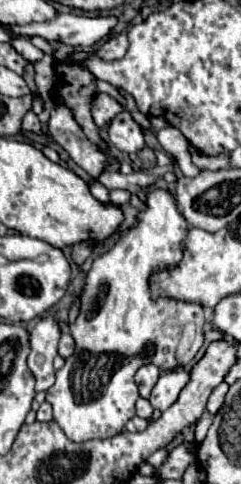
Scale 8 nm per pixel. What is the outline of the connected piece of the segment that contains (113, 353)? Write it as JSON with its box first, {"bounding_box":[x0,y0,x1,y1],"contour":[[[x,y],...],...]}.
{"bounding_box":[46,188,206,442],"contour":[[[152,188],[152,190],[148,190],[148,194],[146,194],[146,208],[138,212],[138,224],[132,226],[126,234],[122,234],[122,236],[116,240],[114,248],[110,248],[110,250],[104,252],[102,256],[98,256],[98,258],[94,260],[90,272],[86,274],[84,288],[82,288],[82,292],[80,292],[80,314],[78,314],[76,322],[70,324],[70,334],[72,334],[74,344],[76,344],[74,354],[72,354],[70,358],[66,358],[66,364],[56,372],[56,382],[54,382],[54,386],[46,392],[46,402],[50,402],[52,408],[54,408],[54,420],[58,422],[58,426],[64,430],[64,434],[66,434],[70,440],[74,440],[74,442],[88,442],[88,440],[92,440],[92,438],[112,438],[114,434],[120,434],[120,432],[124,430],[126,422],[136,416],[136,400],[140,398],[140,394],[138,394],[138,386],[136,386],[136,382],[134,382],[134,374],[138,372],[138,368],[144,366],[144,364],[156,364],[160,370],[178,370],[178,368],[184,368],[188,362],[192,362],[194,356],[196,356],[196,352],[202,348],[202,342],[204,342],[204,332],[202,332],[202,328],[204,328],[204,322],[206,322],[206,318],[204,318],[204,306],[198,304],[198,302],[186,302],[186,300],[176,300],[176,298],[168,298],[168,296],[154,298],[154,296],[152,296],[152,290],[150,290],[150,278],[152,278],[152,274],[156,274],[156,272],[160,272],[160,270],[176,268],[176,266],[182,262],[182,256],[184,256],[184,246],[182,246],[182,244],[184,244],[184,240],[186,240],[186,236],[188,236],[188,230],[190,230],[190,228],[188,228],[184,216],[182,216],[182,214],[178,212],[178,208],[176,208],[174,196],[172,196],[168,190],[164,190],[164,188]]]}

